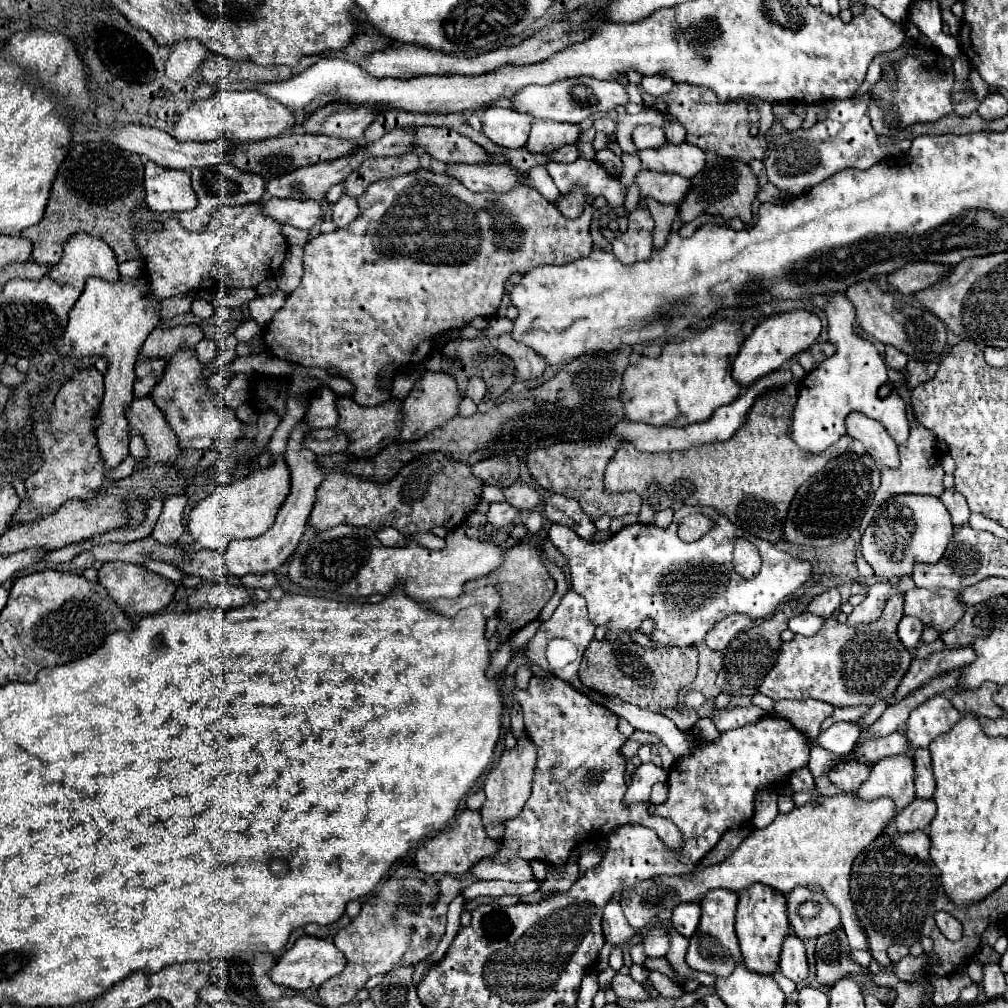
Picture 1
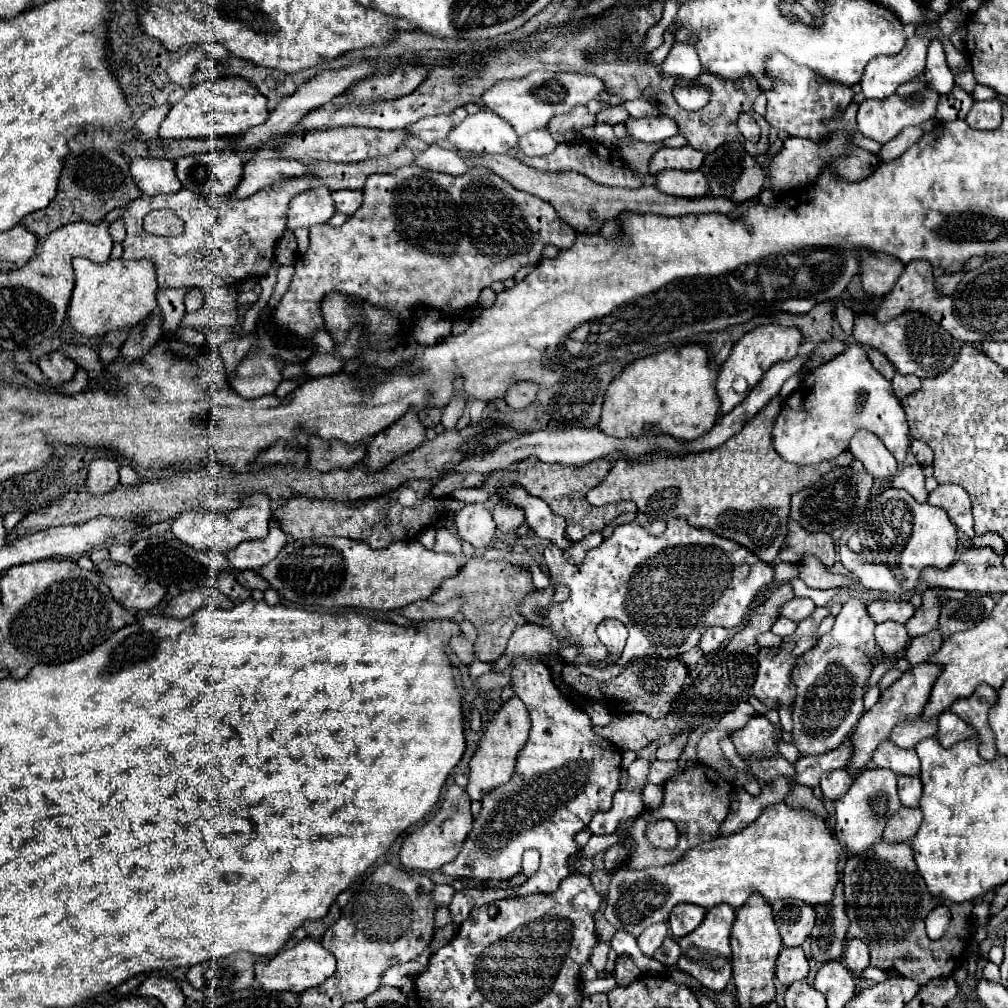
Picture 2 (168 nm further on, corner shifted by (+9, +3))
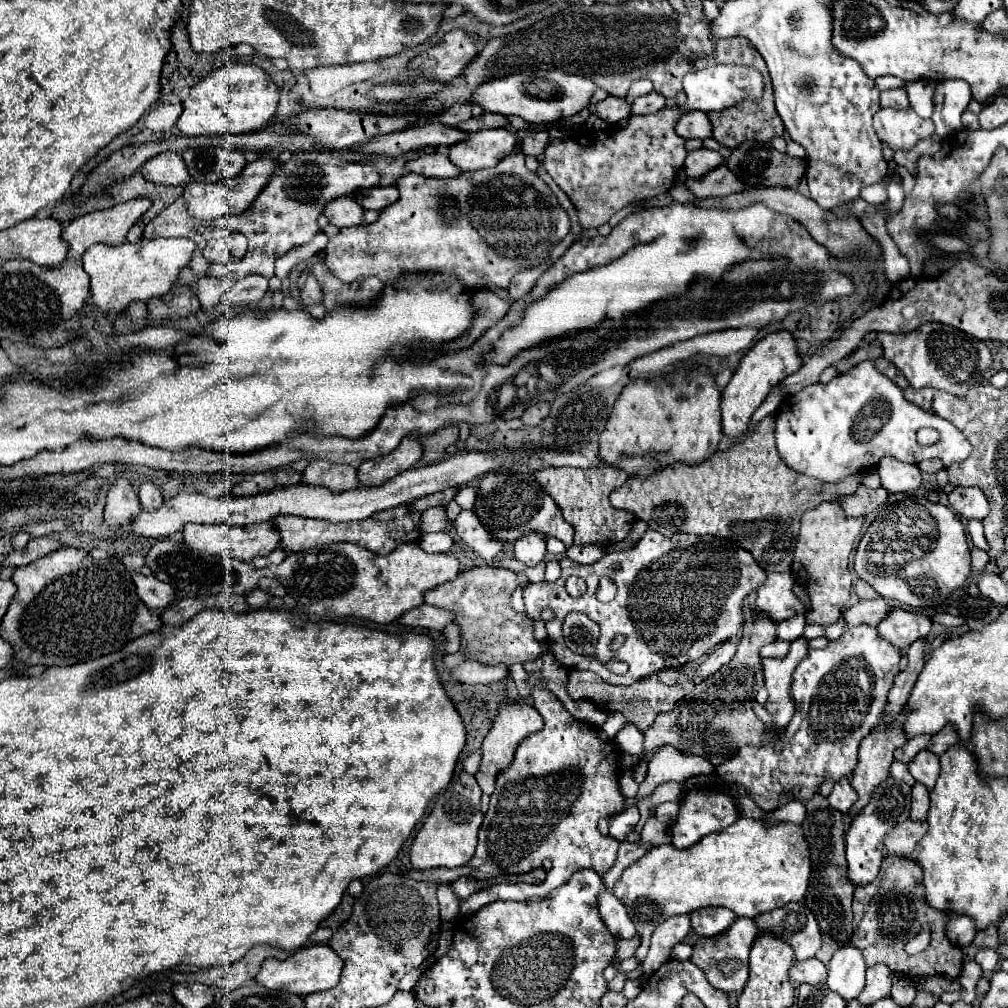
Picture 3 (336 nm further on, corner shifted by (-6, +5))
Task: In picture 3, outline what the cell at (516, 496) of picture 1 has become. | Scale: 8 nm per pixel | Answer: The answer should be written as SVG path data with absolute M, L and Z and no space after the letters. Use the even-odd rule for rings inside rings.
M527 534L513 544L515 560L523 562L525 566L537 566L545 558L545 538L539 534Z

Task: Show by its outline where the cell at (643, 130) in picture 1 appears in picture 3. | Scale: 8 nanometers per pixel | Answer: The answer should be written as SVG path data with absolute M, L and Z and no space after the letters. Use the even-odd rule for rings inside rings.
M689 112L689 114L683 114L675 126L677 134L683 136L683 138L711 138L711 122L709 122L709 116L703 114L703 112Z

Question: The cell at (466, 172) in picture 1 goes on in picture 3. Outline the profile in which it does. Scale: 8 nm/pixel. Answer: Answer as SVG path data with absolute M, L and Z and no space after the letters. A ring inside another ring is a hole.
M433 152L433 154L419 154L417 158L411 158L405 166L407 172L415 172L427 178L457 178L461 170L451 164L445 152Z

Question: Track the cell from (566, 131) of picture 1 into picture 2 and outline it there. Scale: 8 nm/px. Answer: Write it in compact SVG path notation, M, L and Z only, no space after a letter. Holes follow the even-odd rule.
M578 106L568 114L552 118L546 130L550 134L564 134L564 132L580 132L584 126L594 126L594 114L590 114L584 106Z

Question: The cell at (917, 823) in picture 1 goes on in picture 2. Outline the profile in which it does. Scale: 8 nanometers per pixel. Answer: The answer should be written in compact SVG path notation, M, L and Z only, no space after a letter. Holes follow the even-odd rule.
M902 806L890 820L888 826L884 828L882 840L884 842L910 842L920 828L922 822L922 812L918 808L906 808Z

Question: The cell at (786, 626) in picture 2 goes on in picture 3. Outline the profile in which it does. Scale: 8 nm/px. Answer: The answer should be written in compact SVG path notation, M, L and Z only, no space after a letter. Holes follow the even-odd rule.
M799 614L799 616L793 616L793 618L787 618L783 622L777 624L777 638L779 640L787 640L787 642L793 642L797 638L803 636L805 628L805 615Z

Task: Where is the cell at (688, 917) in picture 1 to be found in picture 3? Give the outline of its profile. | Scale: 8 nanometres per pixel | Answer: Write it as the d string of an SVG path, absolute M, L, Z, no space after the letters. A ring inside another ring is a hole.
M701 908L691 914L691 926L697 936L717 936L723 934L735 920L735 912L729 908Z

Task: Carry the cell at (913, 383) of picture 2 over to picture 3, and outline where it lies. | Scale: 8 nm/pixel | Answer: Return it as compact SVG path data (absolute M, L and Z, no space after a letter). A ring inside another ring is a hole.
M907 388L905 392L905 398L911 402L911 404L917 404L919 408L923 408L925 412L929 410L931 412L931 398L935 396L935 392L929 392L929 390L915 390L915 388Z

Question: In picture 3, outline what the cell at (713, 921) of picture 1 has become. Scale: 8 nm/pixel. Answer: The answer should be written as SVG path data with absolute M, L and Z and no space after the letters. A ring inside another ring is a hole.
M737 918L735 924L731 924L731 928L727 928L727 932L723 932L721 936L701 938L693 946L691 962L705 972L707 980L717 990L723 990L723 992L741 992L745 988L747 976L749 976L749 950L751 950L755 938L757 938L755 922L751 918Z

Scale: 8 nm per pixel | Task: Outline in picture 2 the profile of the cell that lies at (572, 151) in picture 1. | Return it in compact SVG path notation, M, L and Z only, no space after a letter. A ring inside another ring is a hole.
M534 130L518 140L518 146L524 150L526 156L548 156L556 150L558 142L546 130Z

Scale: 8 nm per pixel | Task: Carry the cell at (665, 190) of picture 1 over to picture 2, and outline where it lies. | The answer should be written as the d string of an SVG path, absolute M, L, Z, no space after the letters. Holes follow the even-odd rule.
M662 170L656 176L656 188L670 196L684 196L684 198L698 198L708 194L708 182L702 170L696 172L682 172L682 170Z

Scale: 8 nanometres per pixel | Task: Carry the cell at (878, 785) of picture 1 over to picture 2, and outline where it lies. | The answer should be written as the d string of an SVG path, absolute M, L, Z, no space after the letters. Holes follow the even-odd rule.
M872 768L864 770L856 776L850 790L836 800L836 836L846 846L846 856L864 854L880 836L888 822L888 818L902 806L898 800L898 786L896 774L886 768Z

